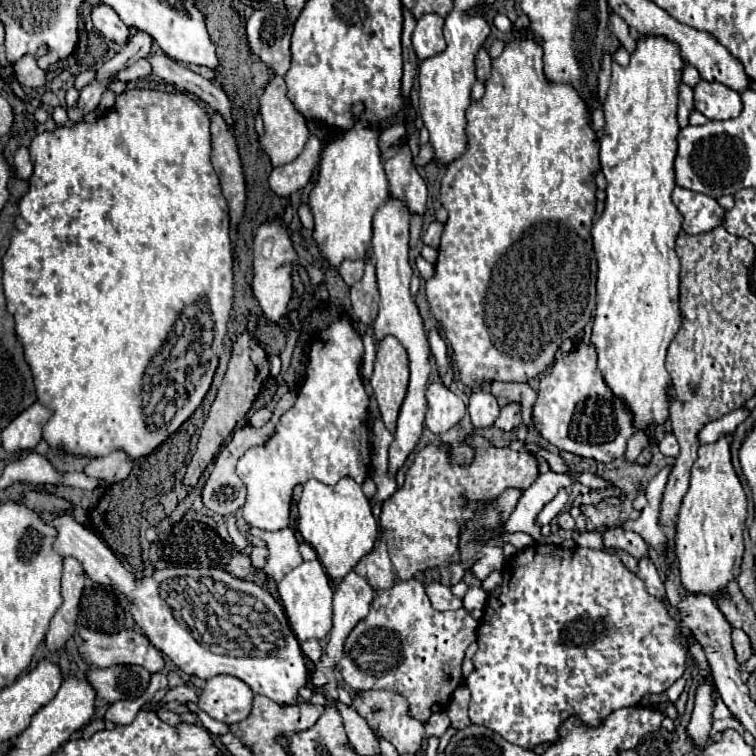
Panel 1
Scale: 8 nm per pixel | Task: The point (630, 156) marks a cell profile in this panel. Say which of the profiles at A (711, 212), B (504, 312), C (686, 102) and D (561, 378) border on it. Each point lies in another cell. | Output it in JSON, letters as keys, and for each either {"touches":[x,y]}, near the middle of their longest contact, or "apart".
{"A":{"touches":[677,208]},"B":{"touches":[596,265]},"C":{"touches":[677,106]},"D":{"touches":[611,390]}}

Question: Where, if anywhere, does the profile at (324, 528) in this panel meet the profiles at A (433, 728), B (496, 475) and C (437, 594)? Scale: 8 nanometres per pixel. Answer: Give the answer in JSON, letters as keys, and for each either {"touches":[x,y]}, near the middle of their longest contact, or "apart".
{"A":"apart","B":{"touches":[372,548]},"C":"apart"}

